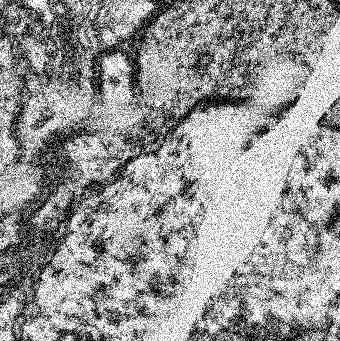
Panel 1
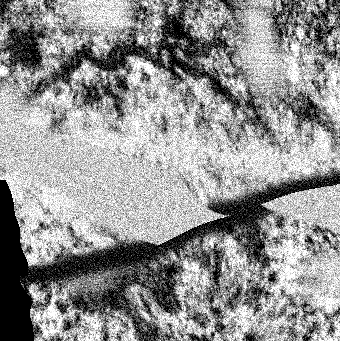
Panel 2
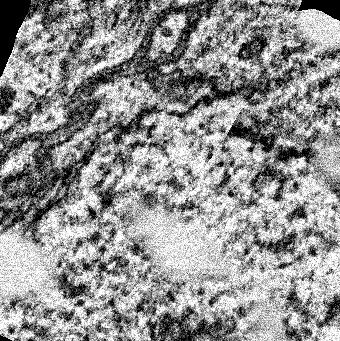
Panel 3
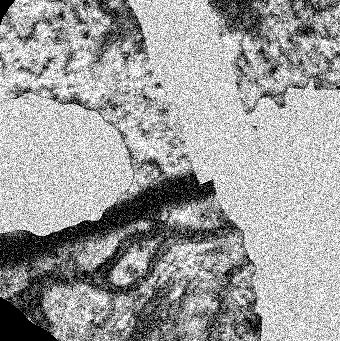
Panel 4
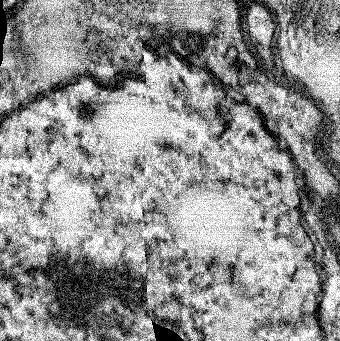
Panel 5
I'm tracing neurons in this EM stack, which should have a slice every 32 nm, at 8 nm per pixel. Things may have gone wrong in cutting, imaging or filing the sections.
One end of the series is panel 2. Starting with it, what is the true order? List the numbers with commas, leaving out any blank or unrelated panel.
2, 5, 4, 3, 1

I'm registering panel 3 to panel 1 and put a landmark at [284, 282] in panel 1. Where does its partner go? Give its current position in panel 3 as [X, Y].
[209, 281]

